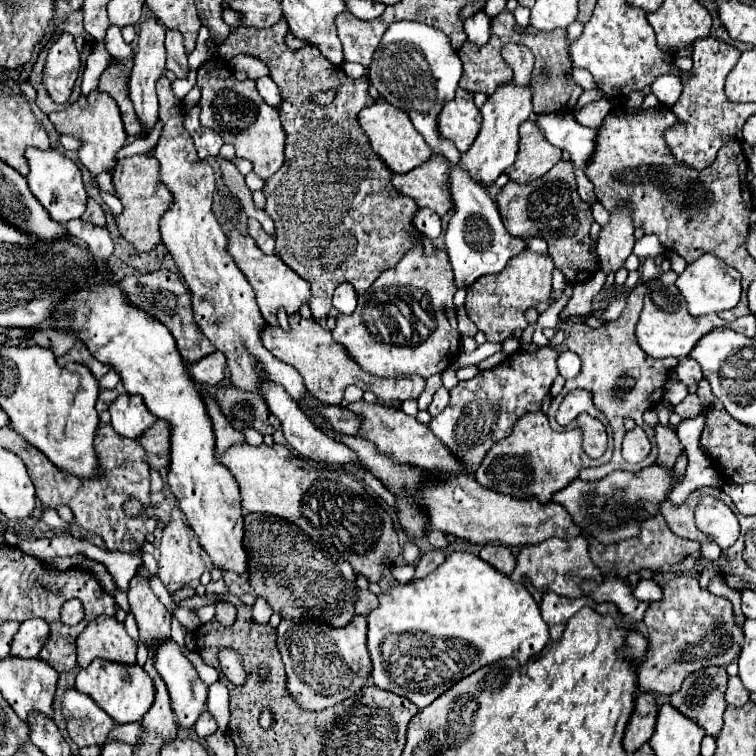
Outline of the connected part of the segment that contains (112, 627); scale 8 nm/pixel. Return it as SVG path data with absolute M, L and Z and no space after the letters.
M98 616L76 638L76 654L80 668L86 668L94 658L134 664L136 640L126 634L124 624L112 616Z

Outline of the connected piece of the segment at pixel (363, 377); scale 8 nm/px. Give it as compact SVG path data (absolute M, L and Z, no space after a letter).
M300 314L296 316L288 316L290 328L282 330L280 326L272 326L272 324L264 324L262 328L262 344L282 362L294 366L308 392L322 400L324 404L340 404L342 396L344 396L344 388L354 384L362 390L370 390L378 396L378 400L382 402L392 402L392 400L418 400L418 396L422 394L426 380L420 376L398 376L398 378L378 378L378 376L370 376L368 372L360 370L360 366L348 356L348 352L344 352L344 348L340 344L336 344L336 340L332 338L330 330L322 328L316 320L312 318L302 318Z

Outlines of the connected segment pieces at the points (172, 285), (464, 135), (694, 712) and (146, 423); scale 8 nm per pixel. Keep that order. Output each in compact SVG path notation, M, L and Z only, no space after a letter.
M156 270L150 274L140 274L140 276L126 276L120 282L120 288L124 290L126 298L130 300L132 306L148 312L156 320L160 320L170 334L176 340L176 346L182 354L182 358L192 364L202 360L204 356L212 354L216 348L210 344L210 340L202 334L202 330L196 326L194 316L192 316L192 294L188 286L182 282L182 278L170 270Z
M458 88L454 100L442 106L438 114L438 132L452 140L460 152L466 152L478 136L480 130L480 110L474 106L474 94Z
M702 668L684 680L682 688L670 696L670 704L698 726L702 726L706 734L718 736L726 708L726 684L728 676L724 668Z
M122 394L110 404L108 412L112 416L112 428L120 436L132 438L132 440L140 438L156 422L156 418L148 412L140 396Z

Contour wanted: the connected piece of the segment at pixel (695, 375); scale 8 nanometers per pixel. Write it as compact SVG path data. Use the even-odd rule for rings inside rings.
M692 358L680 360L676 372L678 372L678 380L684 382L686 386L690 386L690 384L698 384L698 382L702 380L702 370L700 370L698 362L692 360Z

